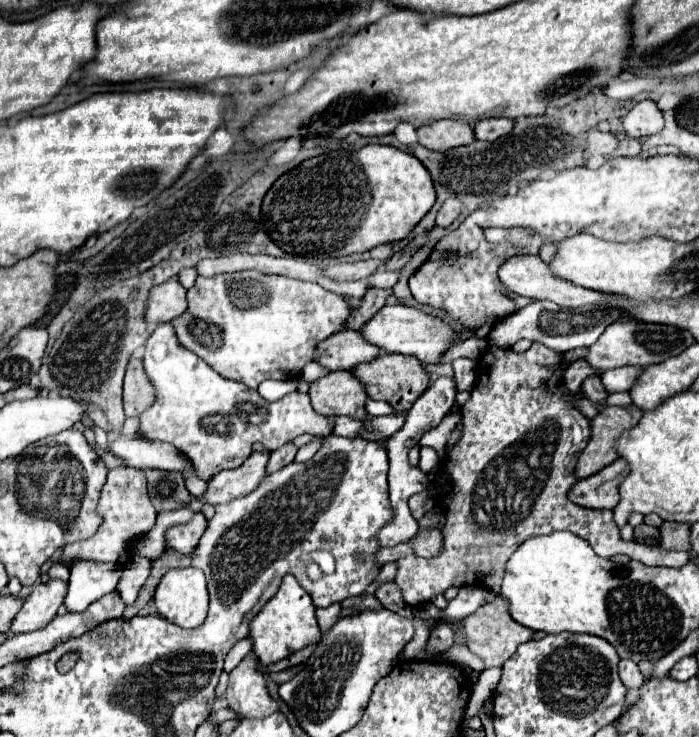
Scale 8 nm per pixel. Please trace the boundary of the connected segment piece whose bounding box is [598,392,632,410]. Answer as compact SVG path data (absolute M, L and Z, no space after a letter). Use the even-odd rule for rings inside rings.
M620 392L620 394L610 394L604 402L598 402L598 410L602 410L604 406L622 406L622 404L630 404L630 396L628 392Z

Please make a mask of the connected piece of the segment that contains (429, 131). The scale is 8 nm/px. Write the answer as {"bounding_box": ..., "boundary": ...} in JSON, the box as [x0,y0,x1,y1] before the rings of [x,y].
{"bounding_box":[418,120,474,152],"boundary":[[[438,120],[436,124],[420,126],[418,128],[418,140],[422,146],[426,146],[430,150],[446,152],[450,148],[474,142],[474,132],[472,132],[472,126],[468,126],[464,122]]]}

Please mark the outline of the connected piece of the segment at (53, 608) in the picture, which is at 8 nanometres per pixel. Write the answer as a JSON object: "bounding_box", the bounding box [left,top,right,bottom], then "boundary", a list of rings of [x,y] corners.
{"bounding_box":[12,580,68,634],"boundary":[[[48,580],[46,584],[36,584],[32,594],[24,600],[20,612],[12,620],[12,634],[36,632],[50,624],[56,616],[60,604],[64,602],[68,584],[62,580]]]}

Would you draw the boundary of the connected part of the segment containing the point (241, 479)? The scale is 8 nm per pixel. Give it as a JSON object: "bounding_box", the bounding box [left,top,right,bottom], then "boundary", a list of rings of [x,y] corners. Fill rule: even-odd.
{"bounding_box":[204,452,270,506],"boundary":[[[252,452],[246,462],[234,470],[218,472],[216,478],[208,480],[204,502],[216,506],[226,504],[234,498],[246,496],[266,478],[266,464],[270,452]]]}

